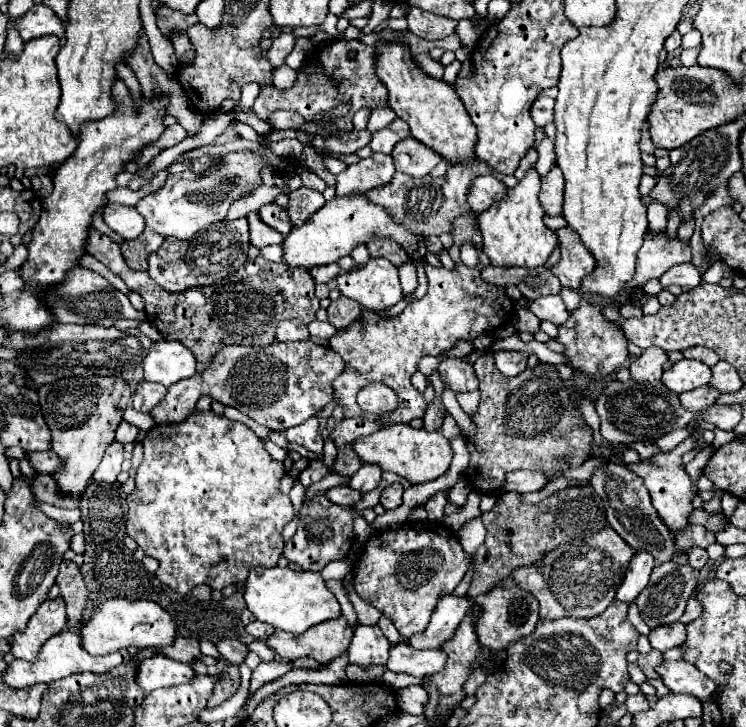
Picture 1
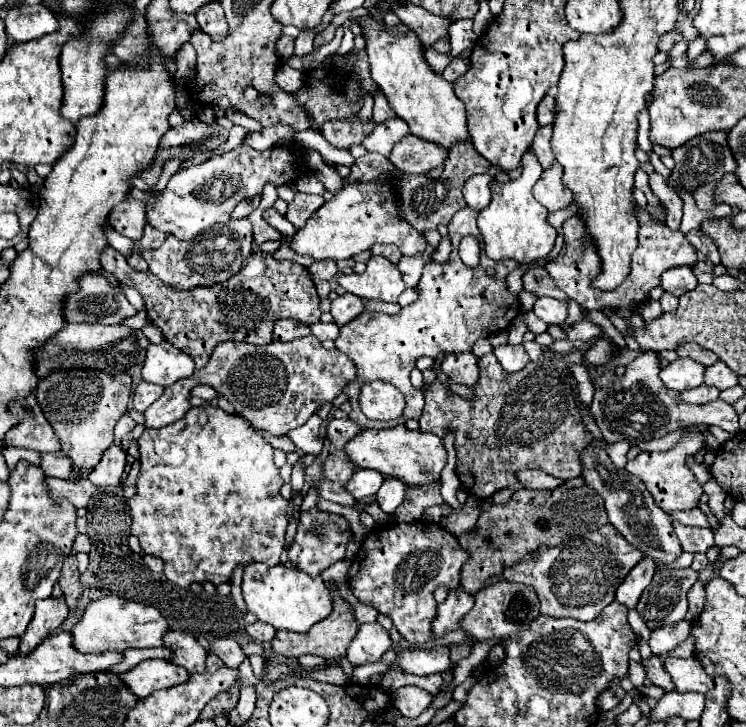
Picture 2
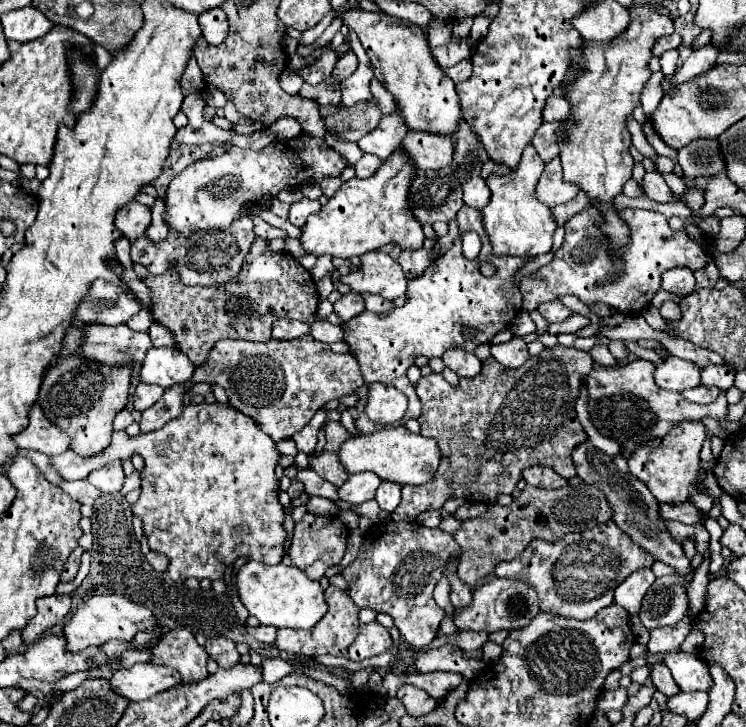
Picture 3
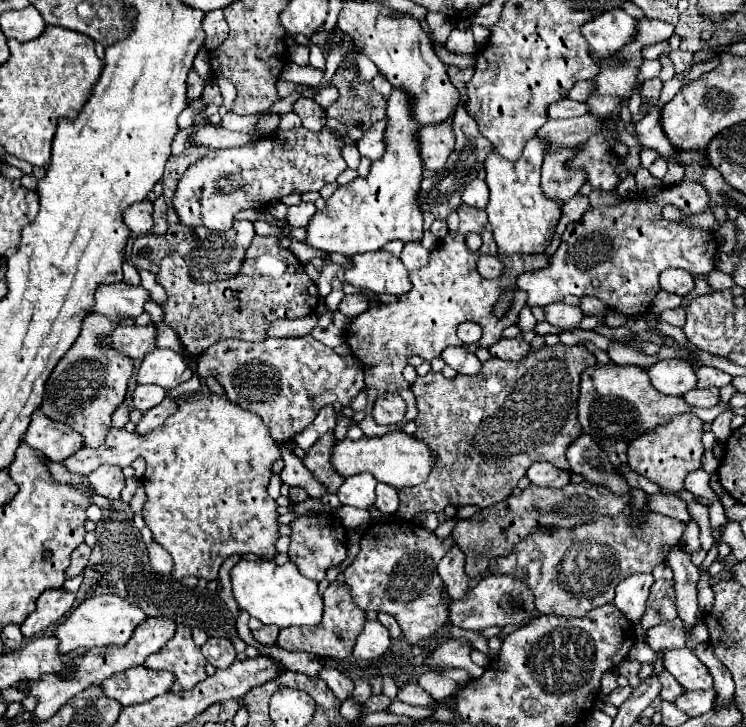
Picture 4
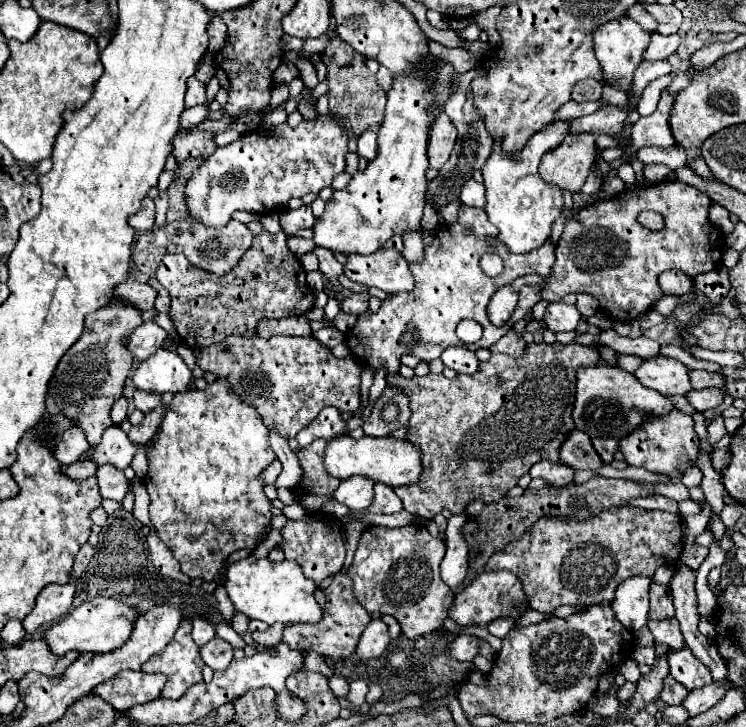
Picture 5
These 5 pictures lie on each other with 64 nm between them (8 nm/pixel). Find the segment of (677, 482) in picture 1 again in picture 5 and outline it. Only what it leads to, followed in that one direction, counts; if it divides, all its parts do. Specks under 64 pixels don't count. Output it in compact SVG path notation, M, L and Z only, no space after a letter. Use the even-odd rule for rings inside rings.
M674 410L666 416L658 416L656 420L646 420L642 428L620 440L620 452L626 456L626 462L630 466L642 466L654 474L668 476L670 482L676 484L682 480L688 468L696 466L696 460L700 456L700 438L694 430L694 418L680 410Z

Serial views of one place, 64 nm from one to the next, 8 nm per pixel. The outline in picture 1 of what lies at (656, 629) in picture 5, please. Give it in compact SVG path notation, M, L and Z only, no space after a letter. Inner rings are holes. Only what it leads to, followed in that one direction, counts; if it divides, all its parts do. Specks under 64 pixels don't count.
M682 622L668 624L668 626L662 626L662 628L654 628L648 634L648 640L650 640L650 644L652 644L654 650L666 652L670 648L676 648L676 646L684 644L684 640L686 640L686 628L684 628Z

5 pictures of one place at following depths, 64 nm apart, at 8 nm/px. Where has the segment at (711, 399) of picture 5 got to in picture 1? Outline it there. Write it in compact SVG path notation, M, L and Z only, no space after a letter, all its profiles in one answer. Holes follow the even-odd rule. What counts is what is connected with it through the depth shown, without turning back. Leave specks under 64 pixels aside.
M700 386L696 390L690 390L690 392L682 392L678 398L680 398L680 404L684 408L688 408L690 412L702 412L704 408L710 408L716 398L720 396L720 392L712 386Z

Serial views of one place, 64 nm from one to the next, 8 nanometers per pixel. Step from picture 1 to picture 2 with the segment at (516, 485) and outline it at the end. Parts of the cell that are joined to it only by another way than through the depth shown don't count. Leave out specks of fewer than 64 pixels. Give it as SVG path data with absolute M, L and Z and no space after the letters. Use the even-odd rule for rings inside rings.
M522 470L516 472L516 480L526 490L552 490L562 484L562 480L542 472L542 470Z

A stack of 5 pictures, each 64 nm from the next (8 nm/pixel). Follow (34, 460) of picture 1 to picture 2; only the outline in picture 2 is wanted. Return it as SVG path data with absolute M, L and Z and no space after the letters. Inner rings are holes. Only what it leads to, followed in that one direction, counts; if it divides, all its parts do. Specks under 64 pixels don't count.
M62 452L40 454L40 468L46 476L56 476L56 478L68 478L72 472L70 458L64 456Z

